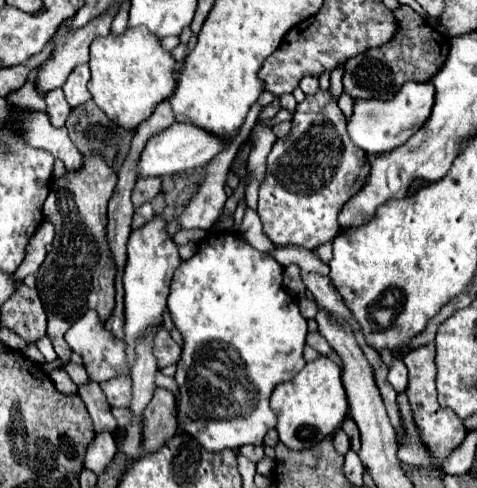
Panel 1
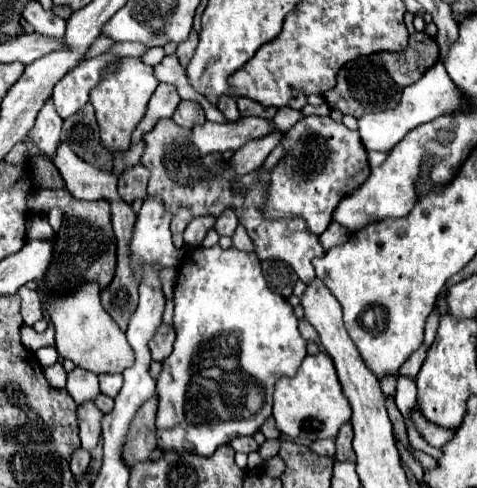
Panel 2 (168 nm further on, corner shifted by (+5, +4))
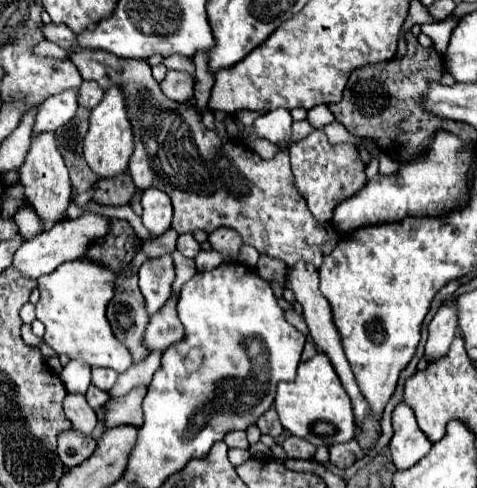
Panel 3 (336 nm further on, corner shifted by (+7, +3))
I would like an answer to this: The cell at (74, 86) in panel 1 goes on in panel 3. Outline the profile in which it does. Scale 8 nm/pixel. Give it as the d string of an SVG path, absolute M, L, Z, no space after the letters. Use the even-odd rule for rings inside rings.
M67 89L61 91L53 97L47 97L37 113L37 121L35 121L35 133L39 131L55 131L57 127L65 125L77 111L79 103L79 89Z

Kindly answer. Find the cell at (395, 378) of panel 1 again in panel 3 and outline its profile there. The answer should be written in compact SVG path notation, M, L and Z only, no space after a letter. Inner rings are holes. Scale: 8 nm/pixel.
M403 401L393 411L393 431L389 445L397 469L409 469L429 453L431 443L425 433L421 433L413 409Z

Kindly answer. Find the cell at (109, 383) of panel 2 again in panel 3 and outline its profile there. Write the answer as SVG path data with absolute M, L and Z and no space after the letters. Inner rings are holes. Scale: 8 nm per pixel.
M101 367L93 369L93 385L103 389L103 391L111 391L117 377L119 377L119 373L113 369L101 369Z

